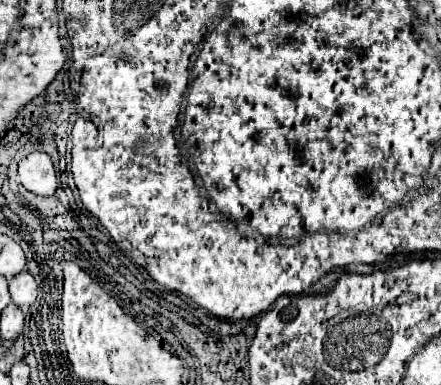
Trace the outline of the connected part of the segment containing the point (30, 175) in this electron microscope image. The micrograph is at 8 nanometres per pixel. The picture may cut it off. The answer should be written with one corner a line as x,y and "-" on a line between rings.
41,151
27,155
19,163
19,181
27,191
35,195
53,195
57,189
57,173
51,157

